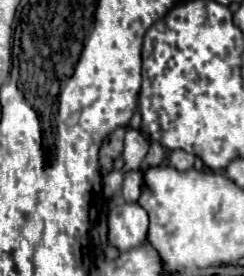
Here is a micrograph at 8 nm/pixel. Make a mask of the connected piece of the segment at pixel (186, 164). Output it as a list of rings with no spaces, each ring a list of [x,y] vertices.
[[[176,149],[176,151],[170,153],[170,165],[178,171],[188,171],[194,165],[194,155],[188,155],[186,151]]]

